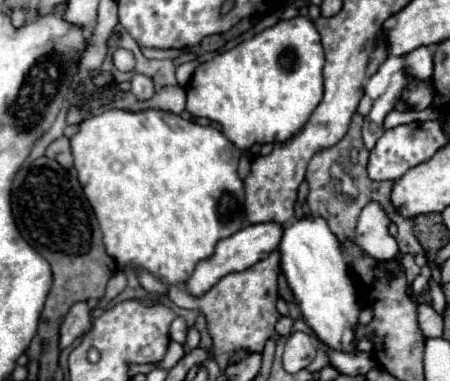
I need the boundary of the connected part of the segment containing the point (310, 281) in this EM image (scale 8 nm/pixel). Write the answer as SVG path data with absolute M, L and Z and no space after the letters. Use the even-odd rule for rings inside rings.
M301 217L283 229L279 243L281 271L291 287L295 301L315 335L333 349L353 351L353 333L361 311L355 283L341 253L341 243L335 239L325 219Z

